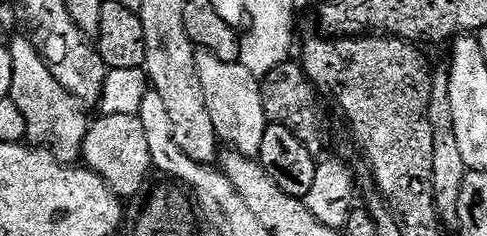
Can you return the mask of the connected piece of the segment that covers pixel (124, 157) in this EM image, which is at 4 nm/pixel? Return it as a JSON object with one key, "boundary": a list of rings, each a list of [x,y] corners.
{"boundary":[[[106,115],[89,126],[84,142],[83,166],[108,182],[108,186],[121,200],[139,196],[145,190],[144,178],[153,174],[150,145],[146,145],[146,133],[139,115]]]}

